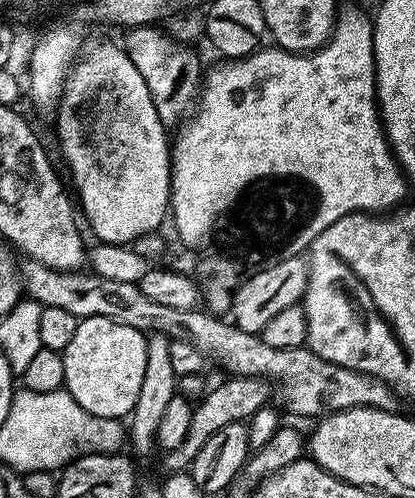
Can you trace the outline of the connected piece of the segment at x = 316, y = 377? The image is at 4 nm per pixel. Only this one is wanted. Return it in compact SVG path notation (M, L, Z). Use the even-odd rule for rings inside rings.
M29 260L23 266L23 290L30 299L41 303L43 307L64 308L79 320L103 316L119 324L127 324L127 328L164 334L174 342L191 344L212 361L214 358L223 369L229 370L225 372L230 375L259 376L271 384L275 391L275 402L276 398L278 402L276 405L286 415L298 414L301 418L317 420L340 410L364 406L376 410L398 409L399 395L385 379L365 374L355 368L340 366L331 360L323 360L308 345L271 348L271 344L263 344L260 334L243 332L243 328L233 325L232 321L224 317L217 317L201 308L166 308L163 304L155 304L155 300L147 300L136 282L107 280L92 272L86 274L52 270Z

